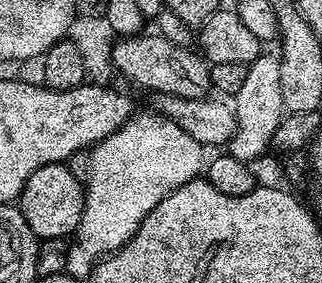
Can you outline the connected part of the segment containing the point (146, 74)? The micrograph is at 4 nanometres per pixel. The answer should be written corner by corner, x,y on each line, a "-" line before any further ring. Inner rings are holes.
158,33
135,34
120,38
112,51
112,66
123,76
141,87
157,91
156,94
172,94
175,97
195,99
210,92
211,71
208,62
192,48
177,46

